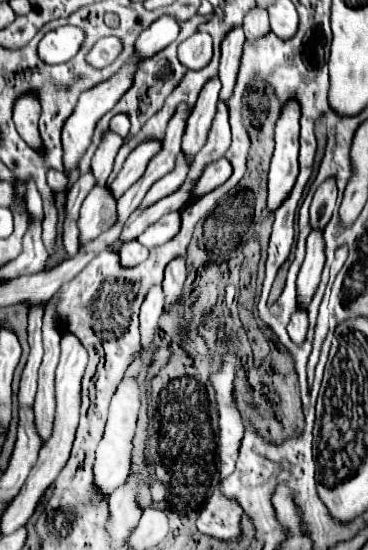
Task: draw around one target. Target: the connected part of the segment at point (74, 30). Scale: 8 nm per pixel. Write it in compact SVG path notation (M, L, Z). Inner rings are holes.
M72 25L58 27L42 37L42 41L38 43L38 57L46 65L66 63L80 51L82 39L84 39L82 29Z

